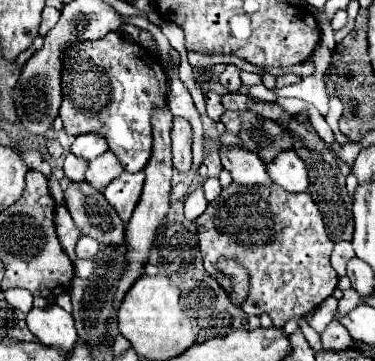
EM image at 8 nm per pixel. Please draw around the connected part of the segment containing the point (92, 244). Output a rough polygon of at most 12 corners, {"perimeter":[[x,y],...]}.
{"perimeter":[[80,237],[78,259],[90,259],[98,251],[98,241]]}

